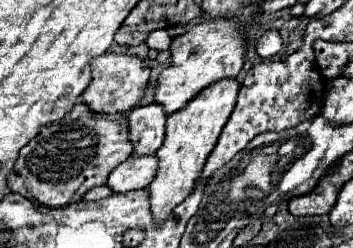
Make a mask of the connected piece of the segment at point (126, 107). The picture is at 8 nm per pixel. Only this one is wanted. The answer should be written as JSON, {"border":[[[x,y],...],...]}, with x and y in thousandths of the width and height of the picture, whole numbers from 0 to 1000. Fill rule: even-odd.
{"border":[[[292,218],[286,234],[263,242],[263,323],[235,371],[241,419],[263,452],[297,452],[297,460],[360,460],[377,444],[377,427],[411,387],[416,339],[422,339],[428,274],[411,242],[394,226],[365,218]]]}

